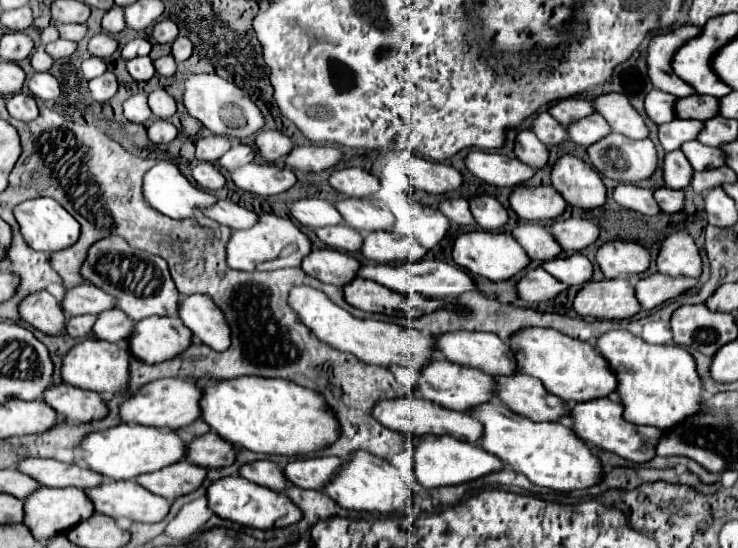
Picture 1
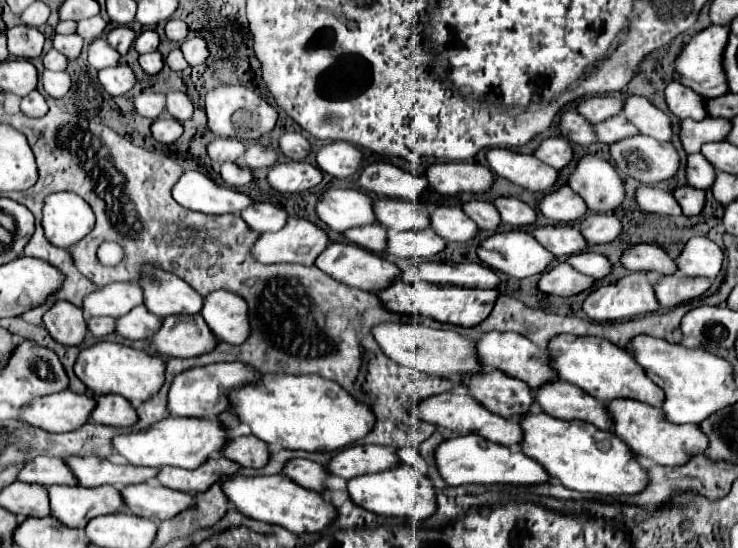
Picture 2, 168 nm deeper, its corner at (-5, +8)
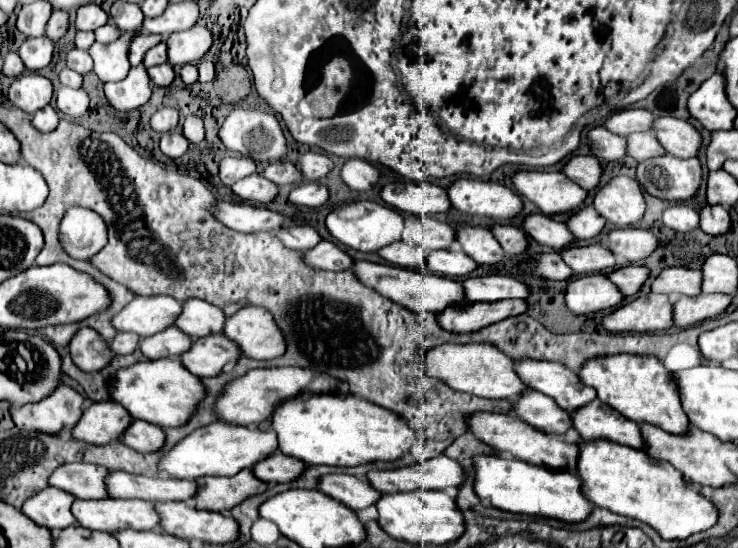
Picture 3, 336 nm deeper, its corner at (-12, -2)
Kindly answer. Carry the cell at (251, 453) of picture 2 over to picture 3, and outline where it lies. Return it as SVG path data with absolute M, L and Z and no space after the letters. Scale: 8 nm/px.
M276 452L270 458L266 458L260 464L256 464L254 474L256 474L256 478L266 480L266 482L274 482L274 484L292 482L292 480L300 478L300 474L306 470L306 466L308 464L304 464L298 458L292 458L292 456L286 456L282 452Z

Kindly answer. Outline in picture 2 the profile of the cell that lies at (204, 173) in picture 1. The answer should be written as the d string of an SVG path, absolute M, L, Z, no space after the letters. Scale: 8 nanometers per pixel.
M225 162L225 164L221 164L221 178L223 178L223 182L227 184L227 186L233 186L233 188L237 188L237 186L245 186L245 184L249 184L251 182L251 170L249 168L245 168L245 166L239 166L239 164L233 164L233 162Z

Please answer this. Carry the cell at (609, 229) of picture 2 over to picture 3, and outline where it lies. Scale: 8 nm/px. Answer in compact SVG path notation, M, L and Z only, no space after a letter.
M622 228L608 234L608 244L618 262L640 262L660 244L660 238L644 228Z

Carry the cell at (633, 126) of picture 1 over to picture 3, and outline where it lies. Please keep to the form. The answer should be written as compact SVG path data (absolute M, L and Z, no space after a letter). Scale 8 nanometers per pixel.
M660 116L654 124L654 134L668 154L678 158L694 158L702 146L702 134L684 120Z

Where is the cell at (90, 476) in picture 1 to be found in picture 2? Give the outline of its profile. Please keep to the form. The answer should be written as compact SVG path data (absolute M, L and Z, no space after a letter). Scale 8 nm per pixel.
M67 456L63 458L73 476L77 478L77 484L81 486L101 486L111 484L121 490L121 486L147 482L151 476L157 474L157 468L137 468L129 464L111 464L105 458L89 456Z

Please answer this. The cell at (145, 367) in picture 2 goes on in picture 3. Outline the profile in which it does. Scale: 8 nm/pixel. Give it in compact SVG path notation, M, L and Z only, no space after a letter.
M160 358L138 362L116 374L112 400L122 404L134 418L146 420L160 426L162 430L184 426L194 414L198 404L204 400L206 388L198 376L186 370L180 358Z

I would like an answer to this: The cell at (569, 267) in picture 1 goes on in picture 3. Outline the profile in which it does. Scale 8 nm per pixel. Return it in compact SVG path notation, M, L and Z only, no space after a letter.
M626 266L618 268L608 278L620 288L620 292L624 292L626 296L634 296L636 292L640 292L642 284L650 278L650 270L646 266Z

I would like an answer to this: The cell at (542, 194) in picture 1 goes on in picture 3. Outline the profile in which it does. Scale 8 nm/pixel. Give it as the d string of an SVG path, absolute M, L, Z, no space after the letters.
M584 206L576 214L572 214L566 224L578 240L592 240L592 238L600 236L600 232L606 226L606 220L596 212L594 206Z

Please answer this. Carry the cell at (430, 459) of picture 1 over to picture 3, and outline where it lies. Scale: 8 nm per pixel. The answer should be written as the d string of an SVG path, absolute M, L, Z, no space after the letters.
M476 456L476 484L474 490L484 506L506 510L512 514L544 516L560 522L576 524L584 522L594 510L592 502L582 494L582 480L566 470L550 470L544 466L532 466L508 456Z

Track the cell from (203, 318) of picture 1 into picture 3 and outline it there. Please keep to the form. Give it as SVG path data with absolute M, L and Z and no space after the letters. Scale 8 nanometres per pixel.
M246 306L230 316L224 334L242 348L244 356L254 360L272 360L286 352L286 340L276 320L258 306Z

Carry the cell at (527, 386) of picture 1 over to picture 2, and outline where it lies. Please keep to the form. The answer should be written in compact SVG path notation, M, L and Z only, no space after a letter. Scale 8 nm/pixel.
M547 382L533 390L533 400L541 410L561 420L583 420L599 430L609 430L609 418L605 418L605 404L585 394L569 382Z

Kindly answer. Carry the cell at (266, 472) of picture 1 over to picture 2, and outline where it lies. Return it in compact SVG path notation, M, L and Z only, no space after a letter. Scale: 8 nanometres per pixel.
M293 458L293 460L285 462L281 474L291 478L295 484L299 484L307 490L313 490L313 492L325 490L323 480L327 478L327 474L325 474L325 470L321 470L321 464L317 464L317 462L311 462L305 458Z

